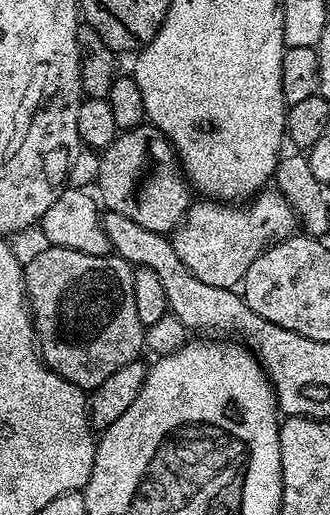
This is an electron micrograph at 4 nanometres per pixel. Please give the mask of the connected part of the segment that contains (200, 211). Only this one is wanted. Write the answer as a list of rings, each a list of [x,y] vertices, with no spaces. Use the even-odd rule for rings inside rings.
[[[274,187],[264,188],[250,198],[249,203],[220,203],[214,199],[196,200],[187,209],[187,213],[179,225],[170,234],[169,240],[173,251],[177,251],[177,259],[185,263],[201,283],[209,283],[209,287],[235,289],[249,271],[249,263],[257,259],[269,246],[292,236],[297,229],[295,209],[285,199],[285,195]]]

